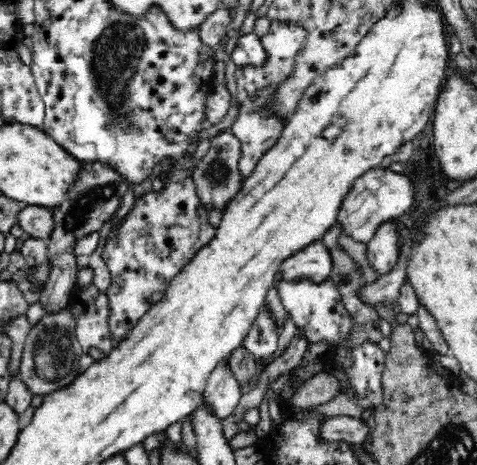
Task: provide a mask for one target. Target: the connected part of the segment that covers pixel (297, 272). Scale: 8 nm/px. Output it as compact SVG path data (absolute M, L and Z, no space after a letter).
M320 241L303 248L300 253L284 260L278 271L286 282L313 281L326 282L332 268L329 248Z

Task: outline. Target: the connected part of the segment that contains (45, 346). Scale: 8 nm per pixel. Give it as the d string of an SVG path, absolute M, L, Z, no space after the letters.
M66 304L57 311L47 312L31 326L23 348L18 373L32 394L45 395L74 382L80 372L80 358L84 354L84 349L76 337L76 324L76 316Z

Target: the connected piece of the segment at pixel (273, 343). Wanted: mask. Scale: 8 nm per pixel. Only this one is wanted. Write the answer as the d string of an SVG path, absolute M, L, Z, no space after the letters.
M263 309L243 340L242 346L260 366L266 366L276 352L279 333L275 326L269 312Z

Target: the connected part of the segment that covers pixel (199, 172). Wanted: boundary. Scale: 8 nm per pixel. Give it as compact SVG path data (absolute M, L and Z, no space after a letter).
M228 128L217 133L205 145L206 153L202 158L196 159L197 165L191 171L190 186L198 189L200 202L204 203L208 211L212 208L222 210L242 184L237 167L237 162L241 158L241 142Z

